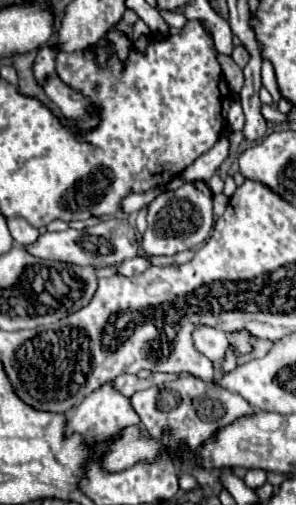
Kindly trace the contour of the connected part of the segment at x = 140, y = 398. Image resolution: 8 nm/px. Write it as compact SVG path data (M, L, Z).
M192 375L180 377L176 381L166 381L162 385L152 385L144 391L136 391L130 401L148 437L162 441L172 453L178 453L182 449L196 451L220 429L228 427L240 417L250 417L256 413L244 397L230 393L216 383L196 379Z

